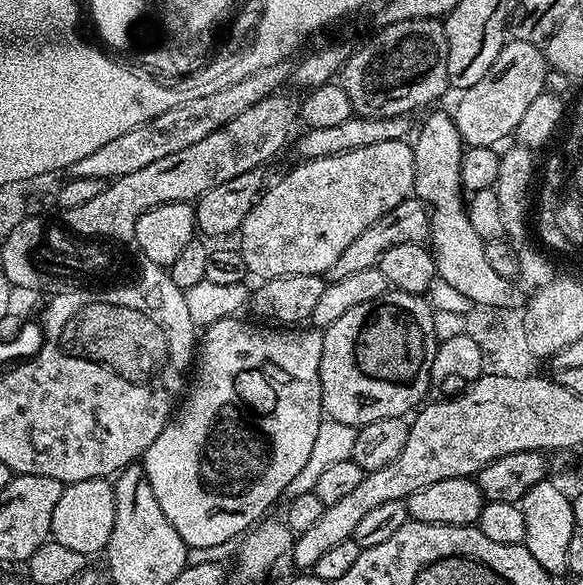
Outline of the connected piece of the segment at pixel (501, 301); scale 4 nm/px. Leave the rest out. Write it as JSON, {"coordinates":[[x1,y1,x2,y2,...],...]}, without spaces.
{"coordinates":[[448,112,431,114,415,137,416,133,411,141,415,163,413,193,429,210,429,241,438,278,455,287,474,306,485,305,496,311,520,310,527,300,526,294,521,294,520,287,513,285,517,283,495,275,487,264,485,242,475,235,475,227,471,227,467,201,461,188,461,160,465,149,452,116]]}

